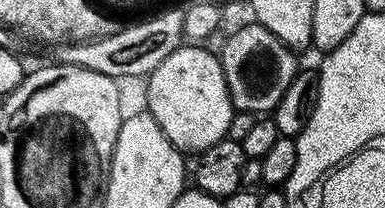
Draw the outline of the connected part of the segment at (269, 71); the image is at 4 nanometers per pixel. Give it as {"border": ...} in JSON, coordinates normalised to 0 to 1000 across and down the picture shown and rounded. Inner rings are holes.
{"border":[[[647,101],[631,130],[590,163],[590,212],[577,264],[577,327],[597,452],[597,500],[610,534],[706,543],[738,466],[738,428],[758,409],[779,308],[764,288],[766,250],[743,226],[727,178],[686,139],[665,101]]]}

